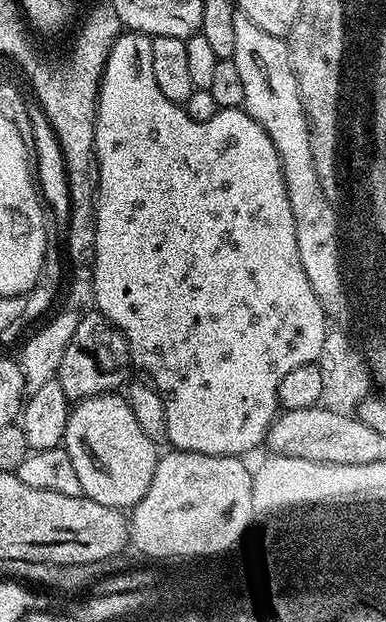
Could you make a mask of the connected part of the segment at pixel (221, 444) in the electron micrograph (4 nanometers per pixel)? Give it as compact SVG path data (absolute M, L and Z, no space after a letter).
M123 33L123 34L120 34L120 36L119 36L119 38L118 38L118 39L116 39L116 41L115 41L115 43L114 43L114 44L113 44L113 46L112 46L112 47L111 47L111 52L110 52L110 53L109 53L109 57L108 57L108 58L107 58L107 63L106 63L106 64L105 64L105 65L104 65L104 66L103 66L103 76L102 76L102 77L100 77L100 78L99 78L99 102L98 102L98 103L96 103L96 104L95 104L95 157L96 157L96 159L98 159L98 161L99 161L99 193L98 193L98 196L97 196L97 198L96 198L96 201L95 201L95 266L94 266L94 267L92 267L92 269L91 269L91 277L90 277L90 280L89 280L89 286L91 286L91 287L92 287L92 289L93 289L93 290L95 290L95 303L96 303L96 304L95 304L95 303L94 303L94 306L95 306L95 307L96 307L96 308L97 308L97 310L98 310L98 312L99 312L99 313L100 313L100 314L102 314L102 315L103 315L103 316L104 316L104 318L106 318L106 319L107 319L107 320L108 320L108 322L110 322L110 323L111 323L111 324L112 324L112 326L114 326L114 327L115 327L115 328L116 328L116 329L117 329L117 330L119 330L119 331L120 331L120 333L121 333L121 334L123 334L123 335L124 335L124 339L125 339L125 341L126 341L126 342L127 342L127 347L128 347L128 353L129 353L129 355L130 355L130 362L131 362L131 363L132 363L132 364L134 364L134 366L135 366L135 367L136 367L136 365L137 365L137 366L139 366L139 367L140 367L140 369L141 369L141 370L143 370L143 371L147 371L147 375L148 375L148 376L147 376L147 375L146 375L146 378L147 378L147 379L148 379L148 380L149 380L149 382L150 382L150 384L151 384L151 386L153 386L153 387L155 387L155 388L157 388L157 390L158 390L158 391L159 391L159 396L160 396L160 397L161 397L161 401L162 401L162 402L163 402L163 404L164 404L164 405L165 405L165 421L166 421L166 422L167 422L167 443L168 443L168 444L170 444L170 446L171 446L171 447L172 447L172 448L174 448L174 450L177 450L177 451L192 451L192 452L193 452L193 453L205 453L205 454L206 454L206 455L234 455L234 456L236 456L236 457L243 457L243 456L246 456L246 454L245 454L245 453L246 453L246 451L251 451L251 450L253 450L253 449L254 449L254 447L255 447L255 446L257 446L257 445L258 445L258 443L260 443L260 444L262 444L262 443L263 443L263 442L264 442L264 440L266 440L266 437L267 437L267 432L268 432L268 431L269 431L269 430L270 430L270 428L271 428L271 425L272 425L272 423L274 423L274 421L275 421L275 420L276 420L276 418L277 418L277 412L278 412L278 411L279 411L279 410L280 410L280 405L279 405L279 386L280 386L280 385L281 385L281 381L282 381L282 380L283 380L283 379L284 379L284 378L285 378L285 376L286 376L286 375L288 375L288 373L290 373L290 371L292 371L292 370L293 370L293 369L297 369L297 368L298 368L298 367L300 367L300 366L301 366L301 365L305 365L305 364L306 364L306 363L313 363L313 362L316 362L316 360L318 360L318 357L319 357L319 355L320 355L320 354L321 354L321 353L322 353L322 345L324 345L324 344L325 344L325 339L326 339L326 335L327 335L327 333L328 333L328 330L329 330L329 324L327 324L327 322L329 322L329 319L328 319L328 316L327 316L327 315L326 315L326 314L325 314L325 312L324 312L324 309L323 309L323 306L322 306L322 305L321 305L321 304L319 304L319 299L318 299L318 298L317 298L317 296L316 296L316 295L315 295L315 294L314 294L314 293L313 293L313 289L312 289L312 288L311 288L311 286L310 286L310 285L309 285L309 277L305 277L305 269L301 269L301 257L300 257L300 256L299 256L299 254L298 254L298 253L297 253L297 233L296 233L296 232L295 232L295 226L294 226L294 225L293 225L293 209L291 209L291 208L290 208L290 207L289 207L289 193L288 193L288 192L287 192L287 190L286 190L286 189L285 189L285 177L284 177L284 176L283 176L283 166L282 166L282 165L281 165L281 157L277 157L277 149L276 149L276 148L275 148L275 146L274 146L274 145L273 145L273 141L269 141L269 133L265 133L265 129L261 129L261 125L257 125L257 121L253 121L253 117L252 117L252 116L251 116L251 115L248 115L248 114L247 114L247 112L246 112L246 111L244 111L244 110L242 110L242 109L240 109L240 108L238 108L238 107L225 107L225 108L222 108L222 109L220 109L220 110L219 110L219 112L218 112L218 113L217 113L217 114L215 114L215 115L214 115L214 116L213 116L213 117L209 117L209 121L205 121L205 122L204 122L204 123L202 123L202 122L201 122L201 121L193 121L193 117L189 117L189 113L188 113L188 112L187 112L187 111L185 111L185 110L183 110L183 108L182 108L182 106L180 106L180 104L178 104L178 103L174 103L174 102L173 102L173 101L169 101L169 97L165 97L165 93L161 93L161 89L157 89L157 80L155 80L155 78L154 78L154 77L153 77L153 49L152 49L152 48L151 48L151 39L150 39L150 38L148 38L148 36L145 36L145 35L140 35L140 34L138 34L138 33Z

